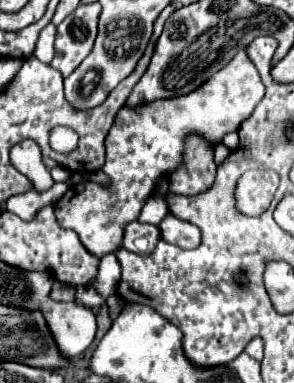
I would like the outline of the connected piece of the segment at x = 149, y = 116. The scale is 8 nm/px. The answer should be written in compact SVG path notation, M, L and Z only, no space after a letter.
M247 49L219 69L199 89L173 99L151 101L137 107L123 105L105 139L105 165L102 171L111 179L109 189L93 183L73 185L59 201L55 201L55 217L59 225L69 225L81 239L83 247L95 257L103 257L121 247L123 225L135 221L141 207L151 197L159 177L169 175L183 159L183 139L189 133L199 133L213 145L229 131L237 131L255 105L263 99L265 87L255 65L247 57Z

